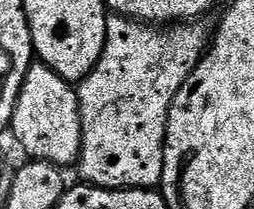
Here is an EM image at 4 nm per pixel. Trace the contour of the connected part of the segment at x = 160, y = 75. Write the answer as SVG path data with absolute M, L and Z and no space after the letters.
M111 16L107 19L107 43L101 52L101 60L89 72L89 76L78 83L77 93L79 95L79 115L83 121L83 150L79 153L77 170L84 174L86 181L92 186L104 186L106 190L150 190L158 187L163 181L163 149L165 148L165 136L167 135L167 117L169 108L185 80L197 68L205 51L209 46L209 30L203 24L171 24L166 28L160 28L155 24L140 22L134 18L122 16Z

